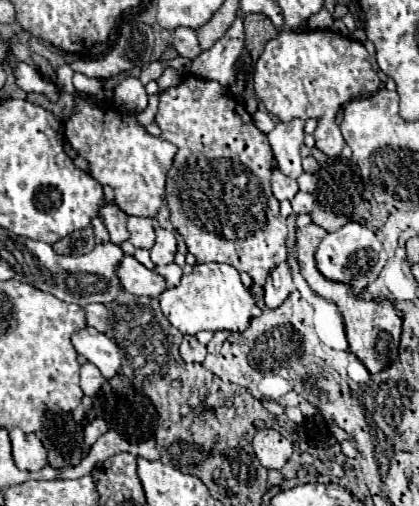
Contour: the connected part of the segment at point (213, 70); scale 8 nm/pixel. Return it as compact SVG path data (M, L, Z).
M236 16L226 34L206 52L192 60L192 74L204 80L216 80L222 86L230 86L236 76L236 60L244 50L244 26Z

